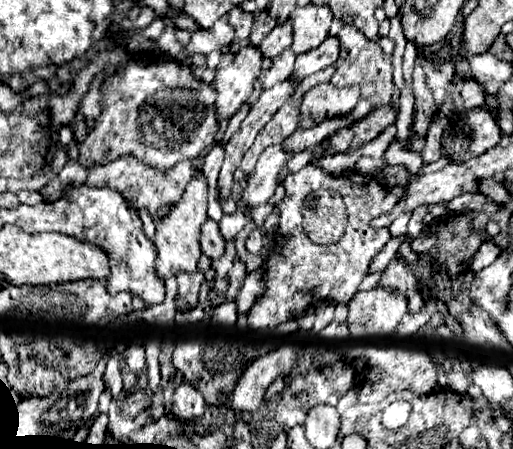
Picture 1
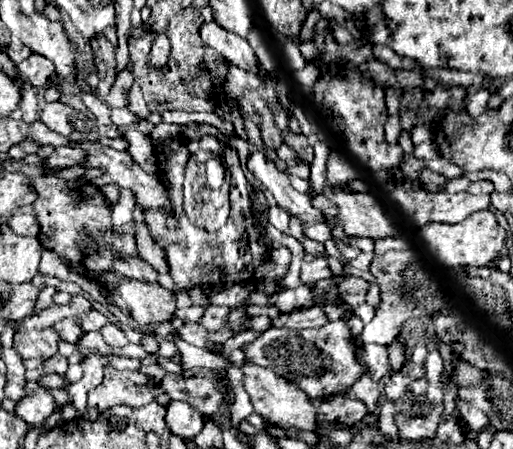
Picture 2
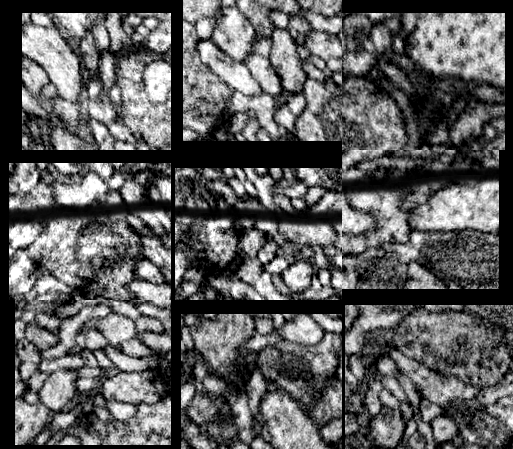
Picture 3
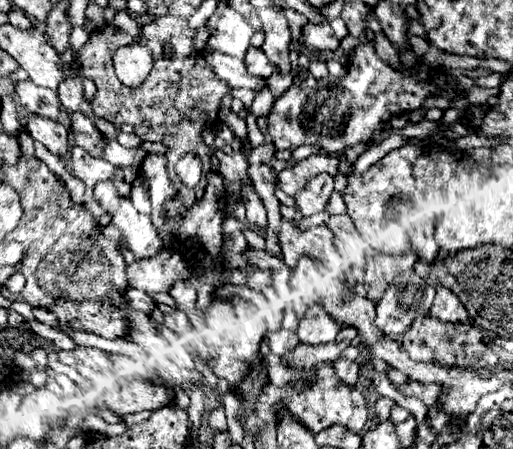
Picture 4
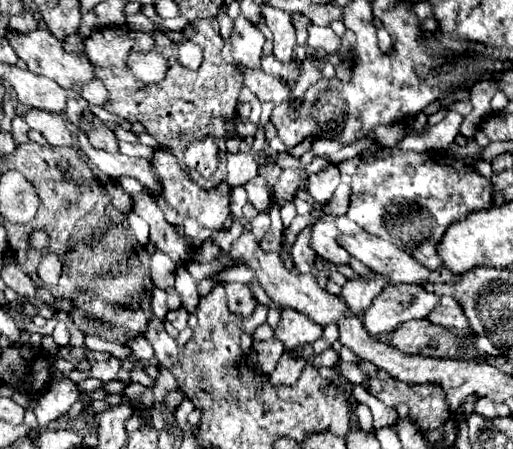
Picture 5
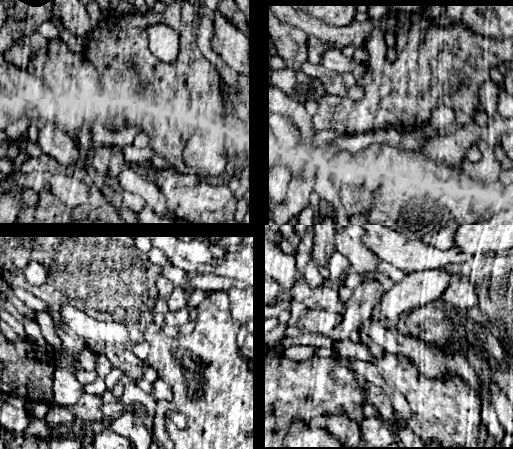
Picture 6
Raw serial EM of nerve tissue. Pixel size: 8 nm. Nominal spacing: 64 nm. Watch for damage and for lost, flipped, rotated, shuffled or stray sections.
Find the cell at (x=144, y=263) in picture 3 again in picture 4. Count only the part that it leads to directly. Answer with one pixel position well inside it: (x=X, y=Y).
(x=141, y=302)

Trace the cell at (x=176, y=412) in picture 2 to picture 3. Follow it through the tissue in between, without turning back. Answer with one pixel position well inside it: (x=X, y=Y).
(x=206, y=447)

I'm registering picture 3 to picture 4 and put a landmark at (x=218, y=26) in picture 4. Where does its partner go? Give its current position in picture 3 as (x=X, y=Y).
(x=228, y=35)

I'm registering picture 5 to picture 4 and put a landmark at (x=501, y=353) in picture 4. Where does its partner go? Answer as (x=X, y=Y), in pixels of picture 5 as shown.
(x=491, y=357)

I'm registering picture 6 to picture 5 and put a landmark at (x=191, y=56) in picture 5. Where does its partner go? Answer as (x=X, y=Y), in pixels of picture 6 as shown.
(x=165, y=43)

